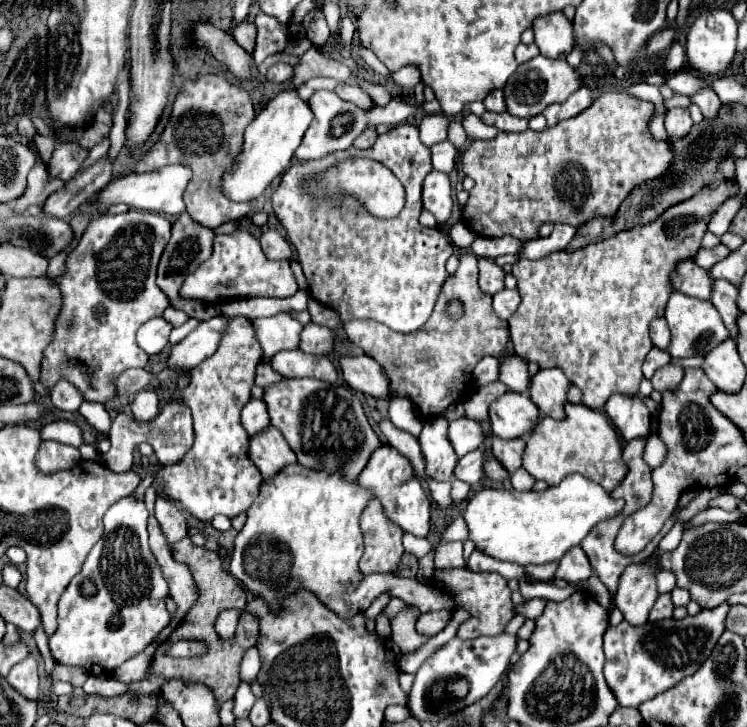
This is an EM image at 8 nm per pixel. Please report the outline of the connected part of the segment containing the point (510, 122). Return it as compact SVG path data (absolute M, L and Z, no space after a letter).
M486 111L482 115L482 121L488 123L488 125L494 125L498 127L500 131L526 131L528 129L528 119L520 119L520 117L514 117L510 113L504 113L504 115L496 115L496 113L490 113Z

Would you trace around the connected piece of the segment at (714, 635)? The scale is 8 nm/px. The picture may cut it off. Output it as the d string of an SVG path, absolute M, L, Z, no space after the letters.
M722 603L714 609L702 609L698 615L688 615L680 621L660 619L646 621L638 627L622 621L616 627L608 627L604 633L604 673L618 705L638 707L668 687L674 687L680 679L696 673L700 663L708 659L718 637L724 633L724 613L728 613L728 603Z

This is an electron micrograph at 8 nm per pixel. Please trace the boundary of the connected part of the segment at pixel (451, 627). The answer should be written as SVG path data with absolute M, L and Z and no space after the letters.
M459 609L454 612L452 621L448 623L444 630L432 636L429 640L421 645L416 651L402 654L399 659L399 668L402 672L415 674L420 665L438 649L438 647L447 643L455 637L460 623L470 617L470 613L466 609Z

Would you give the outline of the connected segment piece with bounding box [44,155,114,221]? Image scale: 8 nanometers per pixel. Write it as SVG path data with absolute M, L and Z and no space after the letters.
M104 155L92 167L78 171L62 189L54 191L46 203L44 213L48 217L58 217L68 221L72 213L78 211L82 203L86 203L94 193L98 193L112 179L114 163Z

